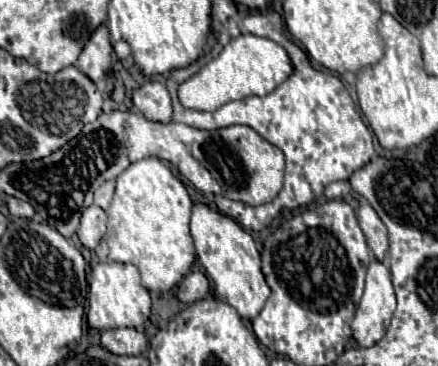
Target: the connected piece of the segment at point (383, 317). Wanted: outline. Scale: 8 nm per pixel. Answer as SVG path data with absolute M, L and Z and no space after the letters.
M374 258L368 264L364 294L352 320L352 330L358 346L368 348L384 336L394 314L394 308L396 296L392 288L390 268Z

